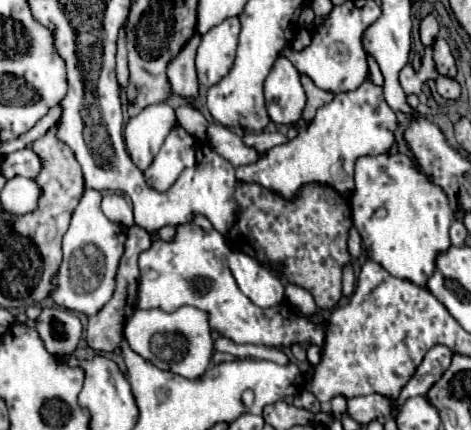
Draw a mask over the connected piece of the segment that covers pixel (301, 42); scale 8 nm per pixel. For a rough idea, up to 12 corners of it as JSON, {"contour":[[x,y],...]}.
{"contour":[[300,28],[296,40],[294,50],[304,50],[310,44],[310,28]]}

